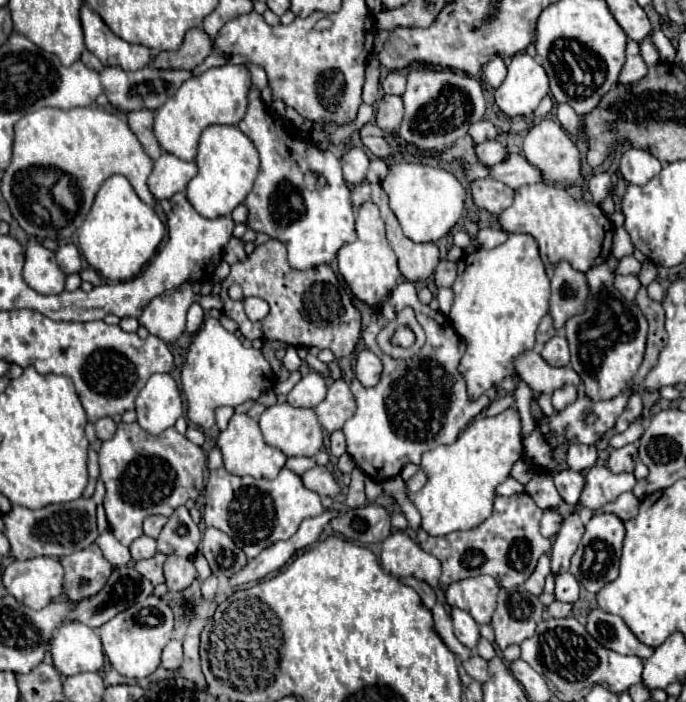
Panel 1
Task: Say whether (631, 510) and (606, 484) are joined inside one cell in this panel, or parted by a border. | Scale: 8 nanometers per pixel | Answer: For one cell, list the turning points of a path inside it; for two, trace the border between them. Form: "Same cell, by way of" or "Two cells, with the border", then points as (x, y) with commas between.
Two cells, with the border (591, 513), (594, 510), (600, 509), (604, 504), (613, 502), (620, 494), (632, 492)

